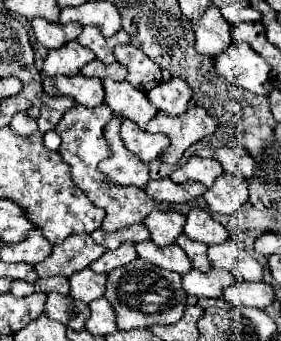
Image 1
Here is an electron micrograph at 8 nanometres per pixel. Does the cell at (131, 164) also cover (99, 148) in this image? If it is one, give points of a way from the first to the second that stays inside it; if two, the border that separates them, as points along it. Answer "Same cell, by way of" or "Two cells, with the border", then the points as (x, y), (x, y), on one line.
Two cells, with the border (104, 130), (103, 135), (111, 146), (112, 155), (109, 159), (98, 164), (99, 170)

